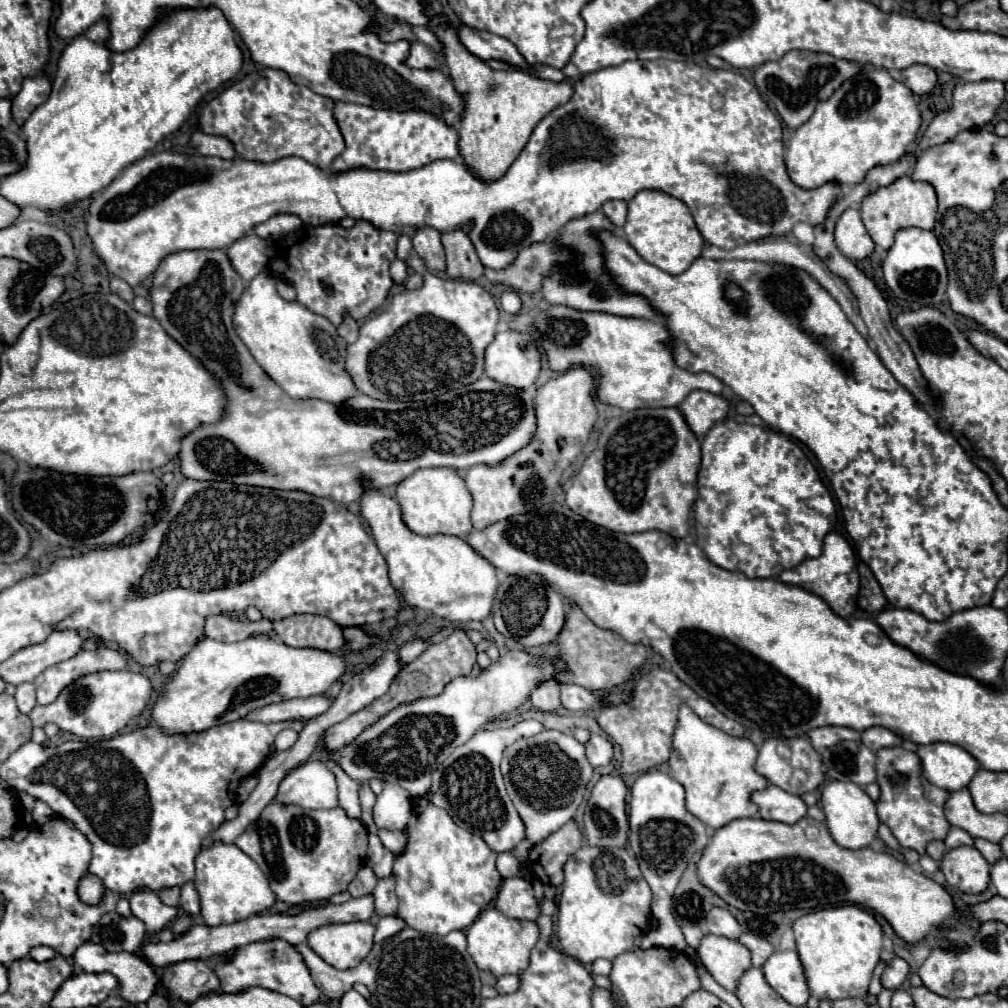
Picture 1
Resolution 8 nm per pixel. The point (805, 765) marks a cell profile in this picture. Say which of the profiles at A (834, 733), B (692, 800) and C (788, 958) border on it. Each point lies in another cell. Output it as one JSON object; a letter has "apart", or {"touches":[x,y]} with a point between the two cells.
{"A":{"touches":[812,744]},"B":{"touches":[756,770]},"C":"apart"}

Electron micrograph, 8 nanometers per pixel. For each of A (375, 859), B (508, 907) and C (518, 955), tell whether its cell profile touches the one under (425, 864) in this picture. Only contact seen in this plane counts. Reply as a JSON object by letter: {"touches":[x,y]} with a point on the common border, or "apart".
{"A":{"touches":[393,864]},"B":{"touches":[498,891]},"C":{"touches":[478,916]}}

